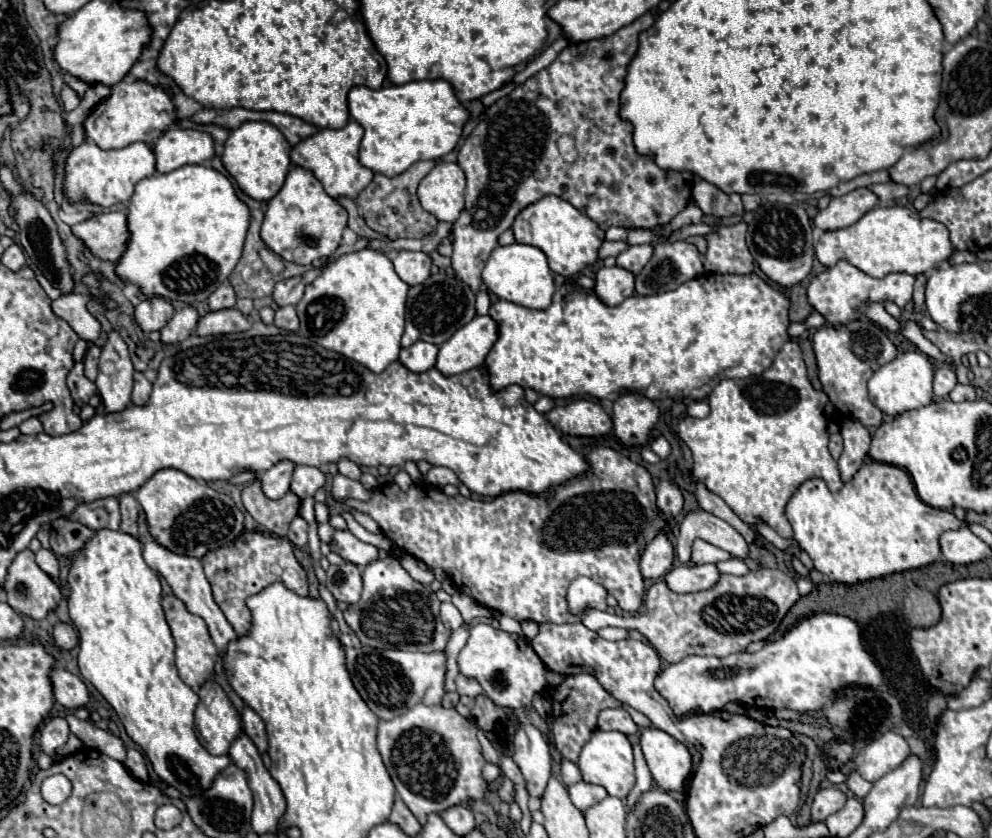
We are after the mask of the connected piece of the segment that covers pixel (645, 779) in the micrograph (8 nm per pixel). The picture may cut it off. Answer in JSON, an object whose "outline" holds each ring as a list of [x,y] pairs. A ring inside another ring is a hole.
{"outline":[[[634,746],[634,762],[636,762],[636,786],[632,788],[632,792],[630,792],[628,798],[626,798],[626,806],[628,806],[630,810],[634,808],[636,800],[638,800],[646,790],[650,790],[650,786],[652,786],[652,776],[650,776],[650,770],[648,770],[648,766],[646,766],[646,760],[644,760],[644,756],[642,756],[640,746]]]}

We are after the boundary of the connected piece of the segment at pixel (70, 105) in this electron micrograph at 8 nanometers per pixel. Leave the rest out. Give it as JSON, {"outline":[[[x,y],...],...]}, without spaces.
{"outline":[[[64,86],[62,88],[62,108],[66,110],[66,112],[70,112],[70,110],[74,110],[78,104],[80,104],[80,98],[78,98],[78,94],[74,92],[74,90],[70,90],[68,86]]]}

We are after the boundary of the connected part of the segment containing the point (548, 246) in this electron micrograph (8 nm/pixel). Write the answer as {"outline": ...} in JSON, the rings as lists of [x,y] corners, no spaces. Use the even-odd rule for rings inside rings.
{"outline":[[[554,194],[526,206],[514,220],[512,232],[516,242],[540,248],[548,258],[550,270],[564,278],[570,278],[582,268],[594,264],[598,260],[598,248],[604,242],[604,230],[596,222]]]}

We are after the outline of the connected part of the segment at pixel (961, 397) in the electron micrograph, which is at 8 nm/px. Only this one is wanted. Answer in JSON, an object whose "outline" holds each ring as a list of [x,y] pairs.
{"outline":[[[956,384],[956,386],[954,386],[954,390],[952,390],[948,396],[950,396],[950,400],[952,400],[952,402],[976,400],[976,392],[974,392],[974,386],[972,386],[972,384],[968,384],[968,386],[964,386],[964,384]]]}

